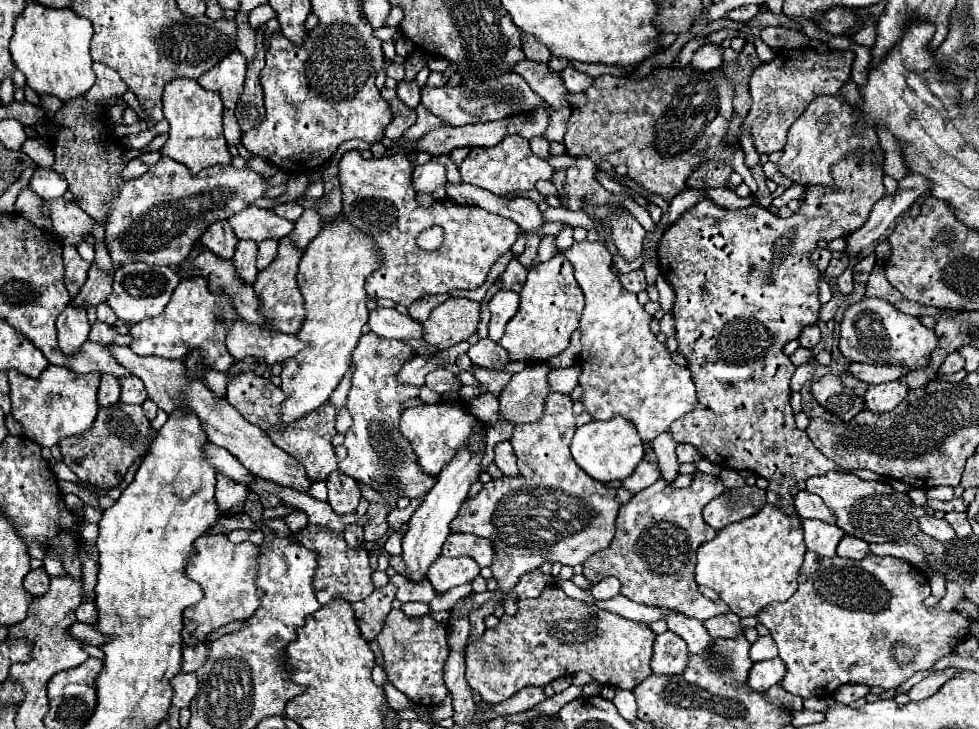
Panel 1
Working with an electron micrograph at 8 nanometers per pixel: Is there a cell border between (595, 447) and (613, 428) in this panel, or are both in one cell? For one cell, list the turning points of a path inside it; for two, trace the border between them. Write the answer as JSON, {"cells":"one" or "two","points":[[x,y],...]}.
{"cells":"one","points":[[604,434]]}

